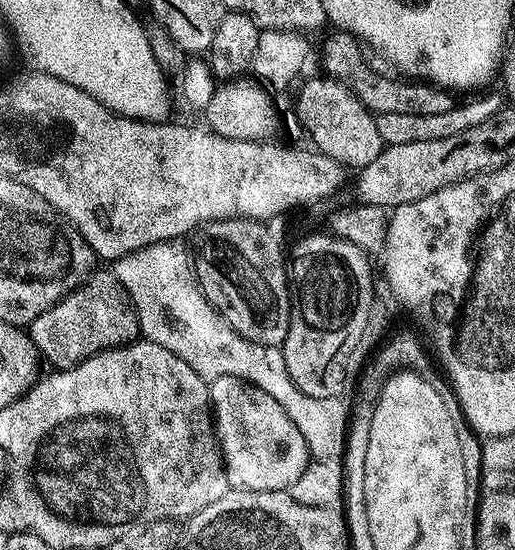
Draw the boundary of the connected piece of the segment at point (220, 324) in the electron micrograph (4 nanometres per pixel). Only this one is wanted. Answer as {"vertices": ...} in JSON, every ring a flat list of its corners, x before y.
{"vertices":[[159,241,154,245,148,245,139,250,135,255,137,261,137,293,132,294,133,306,137,308,137,318,141,324,141,333,144,340,159,343,159,347,167,347,171,355,179,355,191,371,204,377,206,382,214,381,220,377,238,377,271,395,283,411,287,411,287,419,299,427,299,435,309,448,309,456,314,461,335,461,345,454,345,431,349,424,349,409,341,397,328,397,327,399,315,399,299,387,291,379,287,371,285,354,280,348,268,349,266,345,251,343,243,339,243,335,237,332,221,318,214,305,203,295,201,286,197,283,194,262,191,253,181,246,181,243,172,241]]}

